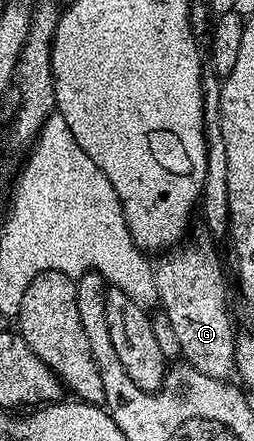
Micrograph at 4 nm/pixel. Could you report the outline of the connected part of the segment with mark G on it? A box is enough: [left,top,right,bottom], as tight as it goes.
[155,232,237,379]

